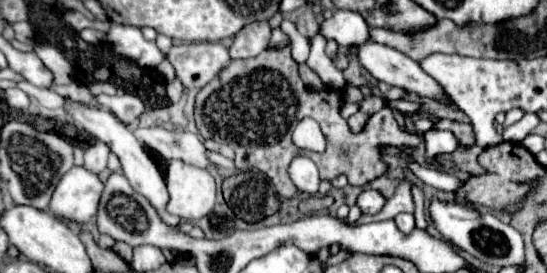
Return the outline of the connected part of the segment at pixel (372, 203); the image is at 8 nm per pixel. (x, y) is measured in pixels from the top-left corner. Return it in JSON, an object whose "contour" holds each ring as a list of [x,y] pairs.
{"contour":[[[362,191],[360,197],[358,197],[358,207],[362,209],[362,213],[368,213],[368,215],[376,215],[382,207],[384,207],[386,199],[378,193],[378,191]]]}

